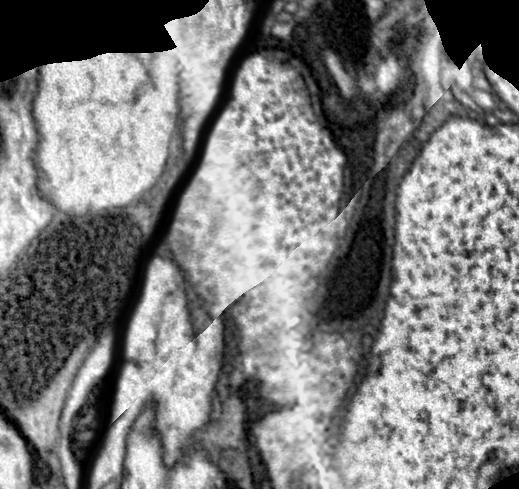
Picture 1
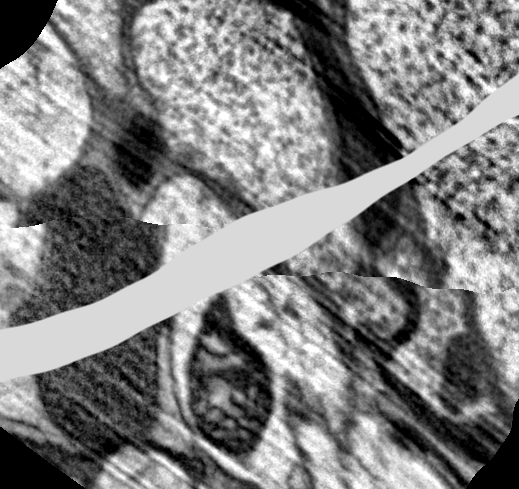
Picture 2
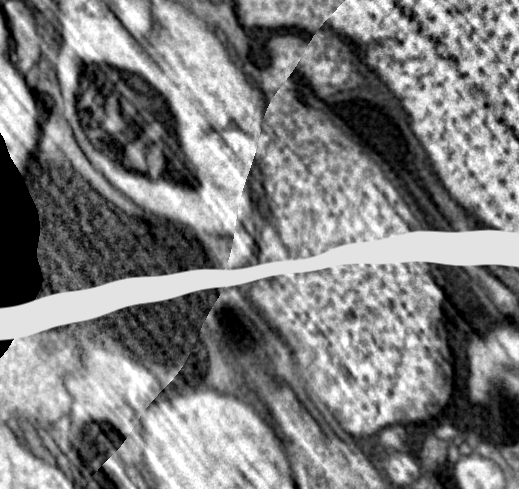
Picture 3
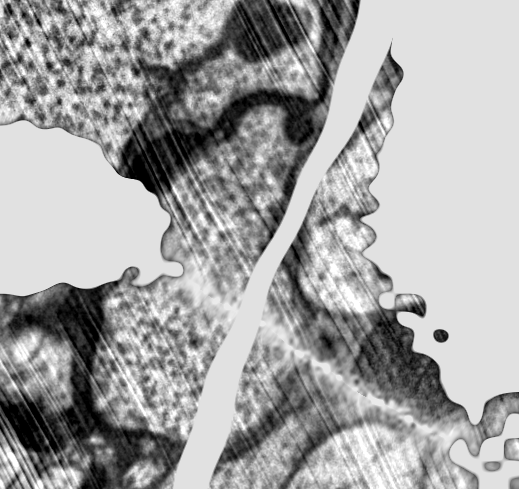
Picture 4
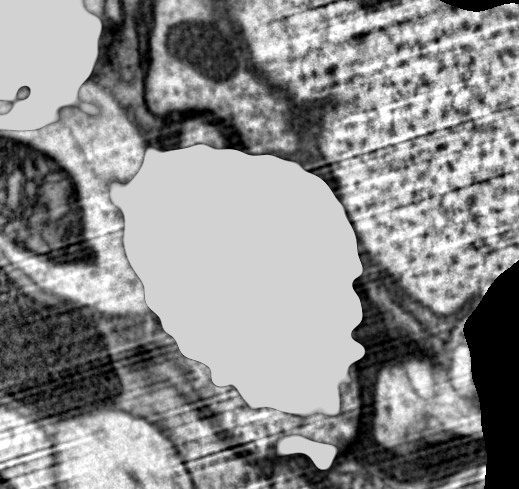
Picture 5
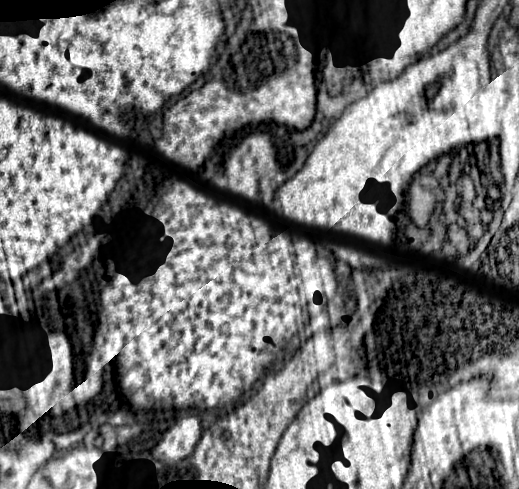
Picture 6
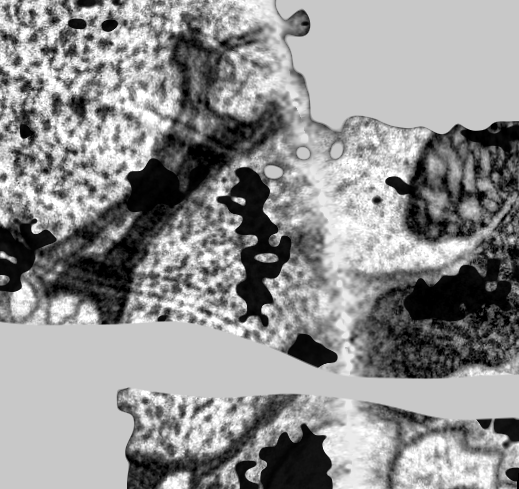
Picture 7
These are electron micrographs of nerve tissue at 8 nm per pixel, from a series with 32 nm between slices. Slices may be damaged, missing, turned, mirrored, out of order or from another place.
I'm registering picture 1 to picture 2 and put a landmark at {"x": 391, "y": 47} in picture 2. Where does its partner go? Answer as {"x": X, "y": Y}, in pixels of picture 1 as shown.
{"x": 438, "y": 210}

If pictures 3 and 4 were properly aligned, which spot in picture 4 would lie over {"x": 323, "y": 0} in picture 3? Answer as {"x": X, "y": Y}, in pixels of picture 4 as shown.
{"x": 233, "y": 64}

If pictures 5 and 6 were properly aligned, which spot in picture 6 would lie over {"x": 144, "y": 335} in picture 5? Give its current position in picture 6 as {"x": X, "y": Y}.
{"x": 344, "y": 286}

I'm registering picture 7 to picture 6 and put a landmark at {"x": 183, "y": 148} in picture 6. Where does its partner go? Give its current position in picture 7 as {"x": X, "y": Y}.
{"x": 240, "y": 101}

